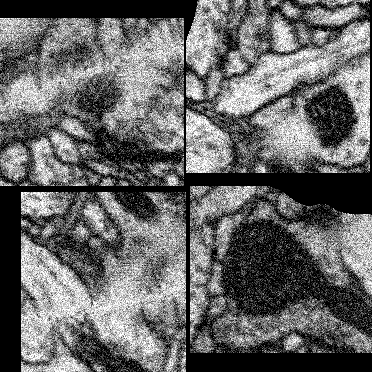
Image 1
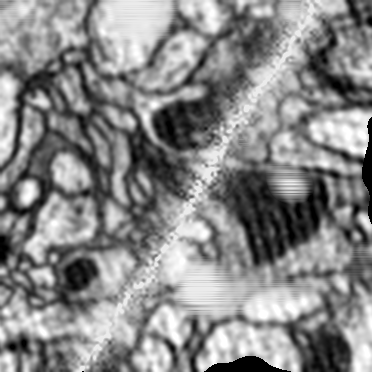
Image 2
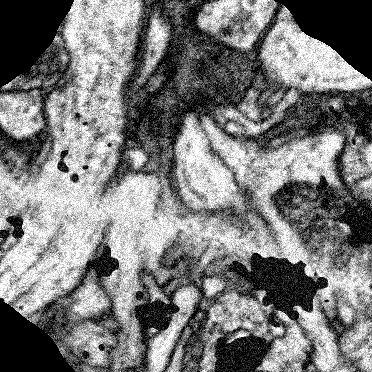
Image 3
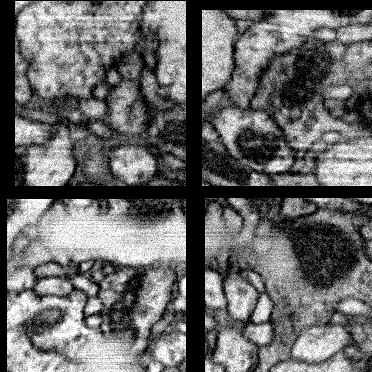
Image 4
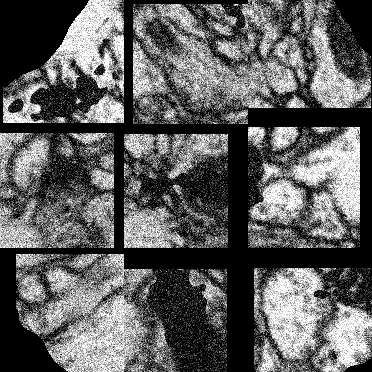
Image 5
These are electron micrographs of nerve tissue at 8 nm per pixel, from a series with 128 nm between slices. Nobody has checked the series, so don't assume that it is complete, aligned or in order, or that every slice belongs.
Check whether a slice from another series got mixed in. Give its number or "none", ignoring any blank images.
3

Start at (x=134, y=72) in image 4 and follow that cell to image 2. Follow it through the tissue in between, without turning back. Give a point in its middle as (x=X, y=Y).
(x=73, y=58)

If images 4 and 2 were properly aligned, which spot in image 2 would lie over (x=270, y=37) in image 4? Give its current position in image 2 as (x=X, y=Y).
(x=208, y=24)

